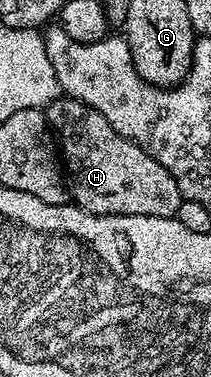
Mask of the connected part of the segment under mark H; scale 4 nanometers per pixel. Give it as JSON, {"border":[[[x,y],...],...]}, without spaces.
{"border":[[[59,97],[47,103],[46,122],[56,136],[73,202],[93,215],[175,218],[182,194],[168,169],[140,145],[125,139],[96,109],[79,99]]]}

